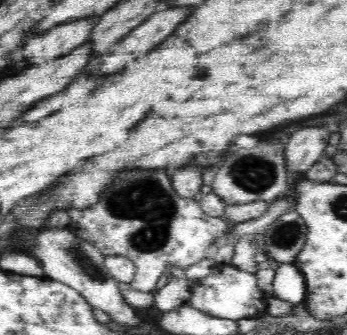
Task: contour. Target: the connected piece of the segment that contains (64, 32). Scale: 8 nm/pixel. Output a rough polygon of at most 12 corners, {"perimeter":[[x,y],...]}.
{"perimeter":[[100,17],[72,19],[33,35],[27,61],[53,61],[89,42]]}

